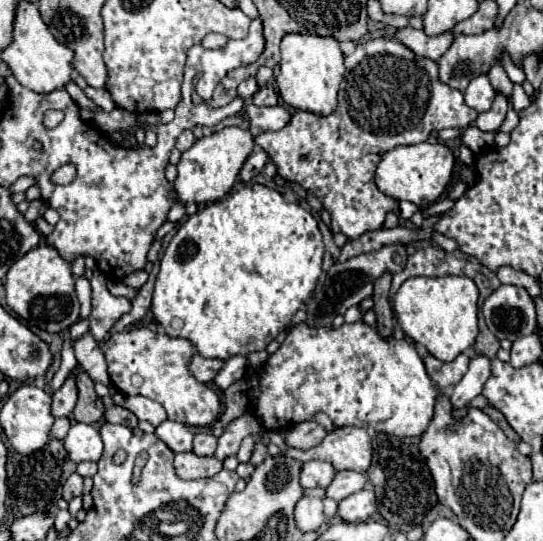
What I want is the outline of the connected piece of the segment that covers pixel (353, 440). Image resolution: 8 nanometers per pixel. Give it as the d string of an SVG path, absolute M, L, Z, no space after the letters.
M338 427L336 431L328 433L320 445L308 451L286 449L284 453L296 461L328 461L336 471L350 469L366 473L372 461L372 443L364 427Z

